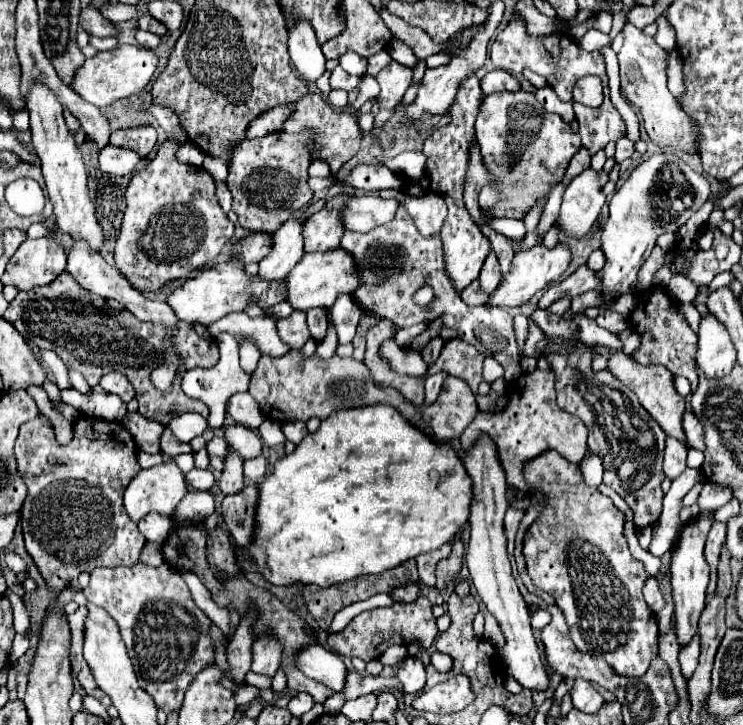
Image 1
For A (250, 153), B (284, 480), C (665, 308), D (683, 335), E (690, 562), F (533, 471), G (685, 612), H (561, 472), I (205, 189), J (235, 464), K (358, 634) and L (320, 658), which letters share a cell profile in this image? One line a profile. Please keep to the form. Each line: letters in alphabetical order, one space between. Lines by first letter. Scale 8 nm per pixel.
A
B
C D
E G
F H
I
J
K
L

